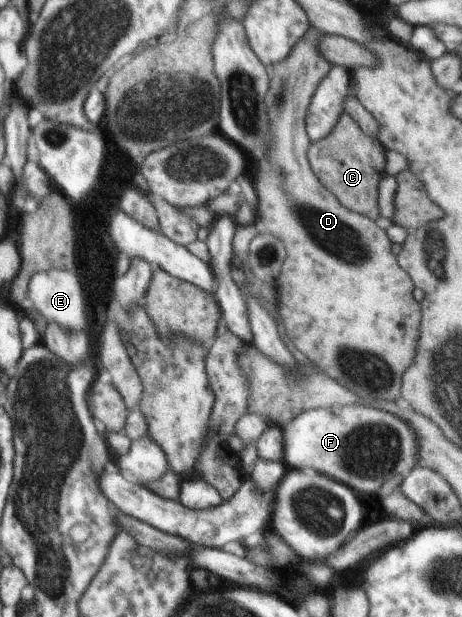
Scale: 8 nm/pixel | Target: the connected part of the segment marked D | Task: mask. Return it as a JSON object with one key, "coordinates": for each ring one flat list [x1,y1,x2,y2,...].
{"coordinates":[[310,27,310,33,306,33,306,41,302,41,302,45,298,45,298,49,294,49,290,53,290,57,287,57,282,63,270,66,268,69,272,76,272,90,268,93,267,104,269,107,269,120,272,122,269,132,273,135,271,143,265,152,266,167,268,171,260,169,258,173,258,179,256,179,256,191,258,191,257,197,258,204,258,218,262,221,268,232,274,234,278,239,284,243,287,258,284,260,281,272,274,281,274,287,277,291,278,298,278,310,281,313,283,319,284,329,286,329,286,337,297,349,298,354,306,355,313,364,317,366,324,374,329,377,334,377,338,381,342,381,342,385,346,385,346,389,354,389,354,393,362,393,364,399,372,399,372,401,396,401,400,397,400,387,402,387,402,373,410,368,410,365,416,363,416,349,418,349,418,337,420,337,420,319,422,319,422,313,420,313,420,305,418,301,414,301,412,297,412,291,415,289,415,285,412,285,412,279,406,270,403,270,400,265,400,258,392,251,393,242,390,241,389,233,387,229,382,229,382,225,378,225,378,220,371,219,363,216,356,211,350,210,344,205,340,199,328,188,317,173,313,171,312,165,308,158,309,147,312,144,309,135,305,128,306,113,308,113,308,105,310,105,310,99,314,95,318,84,326,77,326,73,330,71,334,65,330,63,322,53,320,53,320,41,322,41,324,33,316,31,314,27]]}

